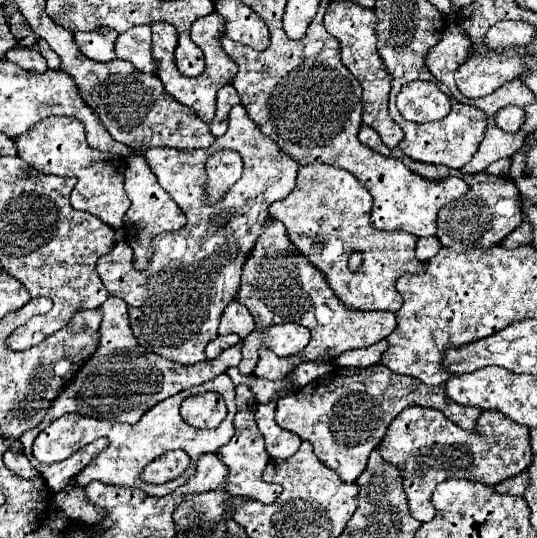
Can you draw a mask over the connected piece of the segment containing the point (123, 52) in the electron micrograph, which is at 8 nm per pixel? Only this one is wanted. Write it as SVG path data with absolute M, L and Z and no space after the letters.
M138 25L122 33L116 41L116 55L120 59L132 61L144 73L156 73L156 63L152 59L150 25Z

